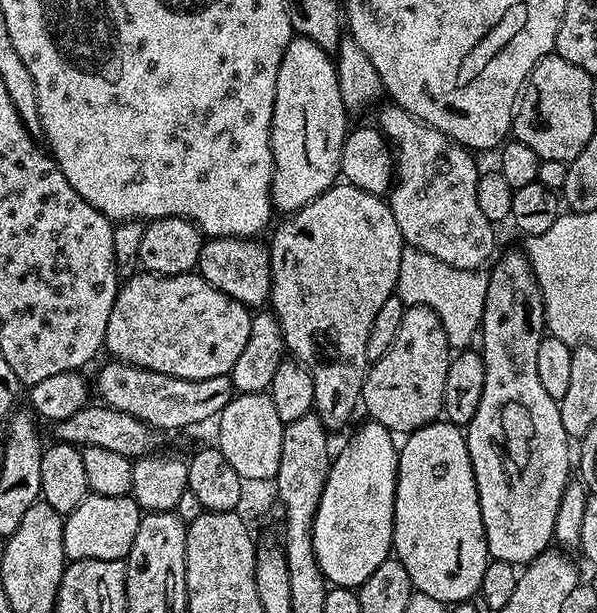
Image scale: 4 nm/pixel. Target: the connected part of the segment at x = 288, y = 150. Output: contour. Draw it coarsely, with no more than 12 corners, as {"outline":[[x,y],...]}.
{"outline":[[292,37],[277,68],[271,204],[336,185],[349,129],[336,63]]}

